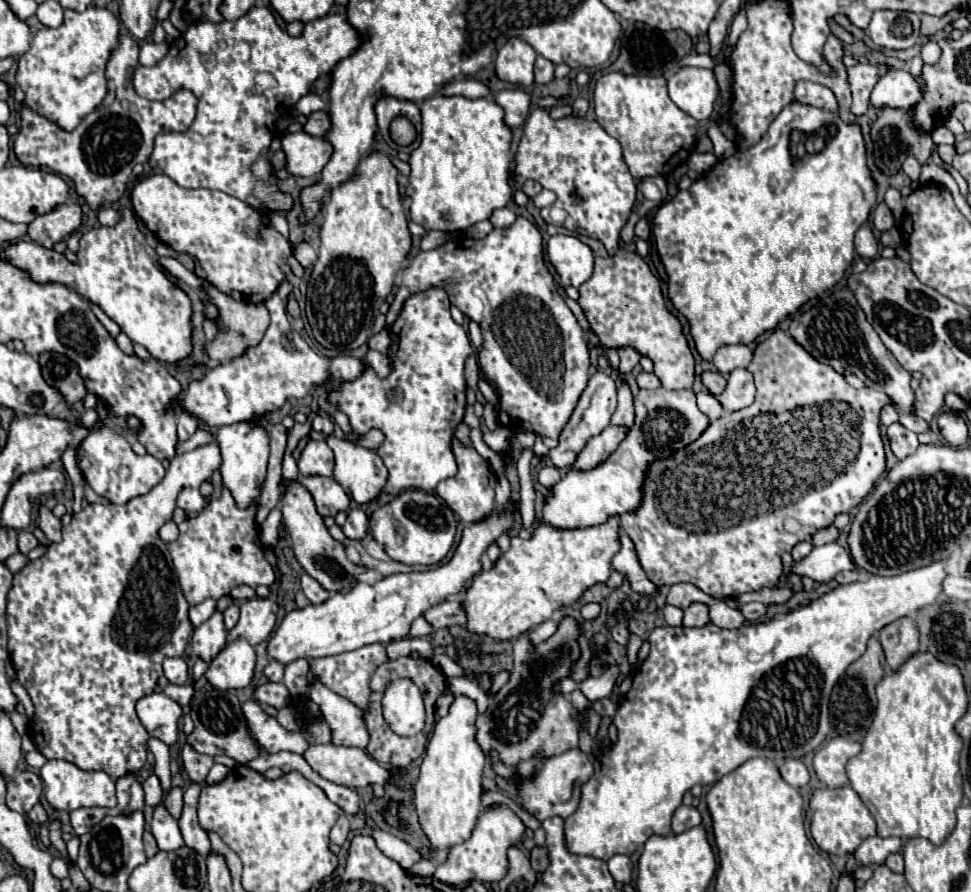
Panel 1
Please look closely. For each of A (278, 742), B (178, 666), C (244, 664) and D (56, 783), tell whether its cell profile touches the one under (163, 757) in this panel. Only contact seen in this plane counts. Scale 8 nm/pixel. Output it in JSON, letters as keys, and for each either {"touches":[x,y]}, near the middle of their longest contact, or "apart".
{"A":"apart","B":"apart","C":"apart","D":"apart"}

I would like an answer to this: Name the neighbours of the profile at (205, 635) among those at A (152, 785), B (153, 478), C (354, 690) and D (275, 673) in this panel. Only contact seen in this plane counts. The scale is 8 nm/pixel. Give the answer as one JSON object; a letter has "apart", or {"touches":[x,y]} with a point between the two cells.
{"A":"apart","B":"apart","C":"apart","D":"apart"}

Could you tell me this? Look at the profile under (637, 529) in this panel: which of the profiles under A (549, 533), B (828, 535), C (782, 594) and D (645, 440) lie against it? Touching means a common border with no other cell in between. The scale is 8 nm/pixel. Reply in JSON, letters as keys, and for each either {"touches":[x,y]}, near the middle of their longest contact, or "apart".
{"A":{"touches":[619,524]},"B":{"touches":[820,530]},"C":{"touches":[757,590]},"D":{"touches":[661,458]}}

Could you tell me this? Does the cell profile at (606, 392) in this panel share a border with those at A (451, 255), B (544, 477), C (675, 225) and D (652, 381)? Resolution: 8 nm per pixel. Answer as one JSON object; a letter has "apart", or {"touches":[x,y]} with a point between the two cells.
{"A":{"touches":[574,408]},"B":{"touches":[555,466]},"C":"apart","D":"apart"}

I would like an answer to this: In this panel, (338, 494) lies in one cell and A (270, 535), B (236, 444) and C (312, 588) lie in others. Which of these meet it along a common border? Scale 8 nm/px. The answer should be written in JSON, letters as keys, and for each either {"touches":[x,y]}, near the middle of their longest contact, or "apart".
{"A":"apart","B":"apart","C":"apart"}

